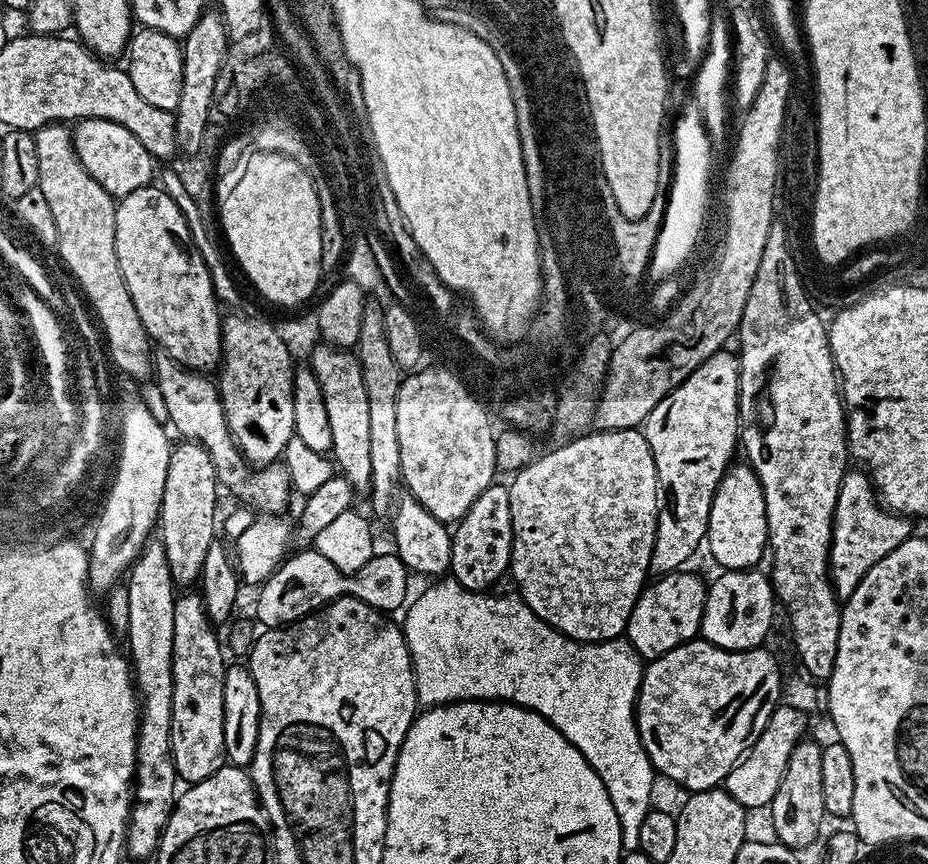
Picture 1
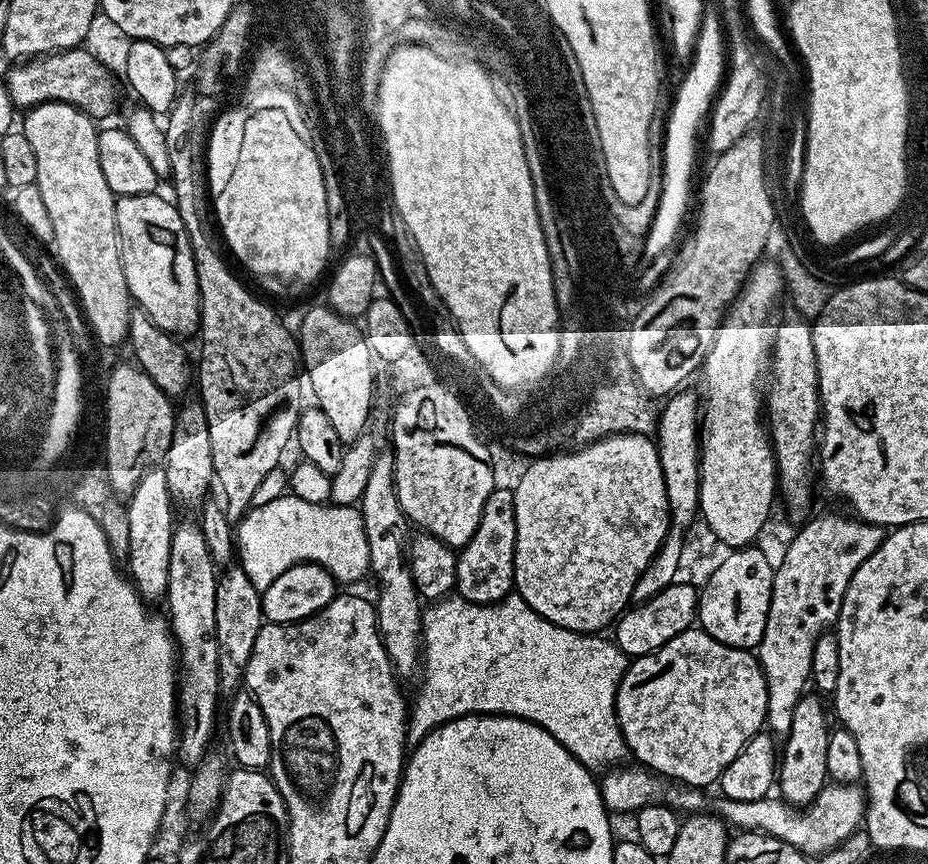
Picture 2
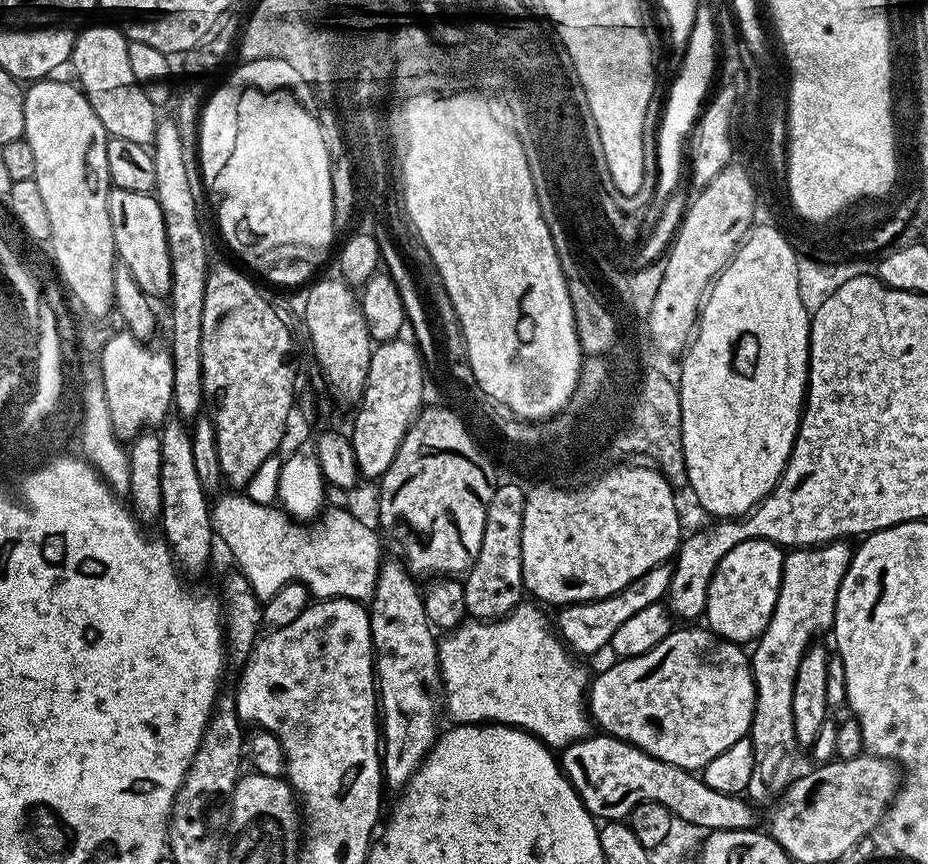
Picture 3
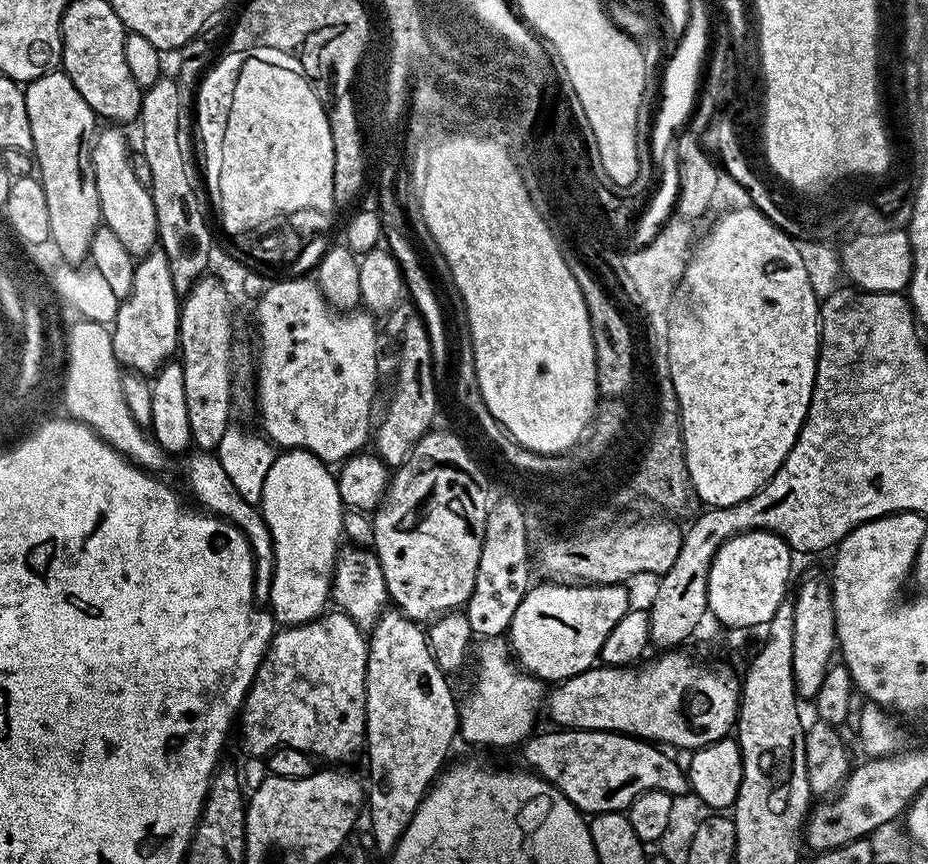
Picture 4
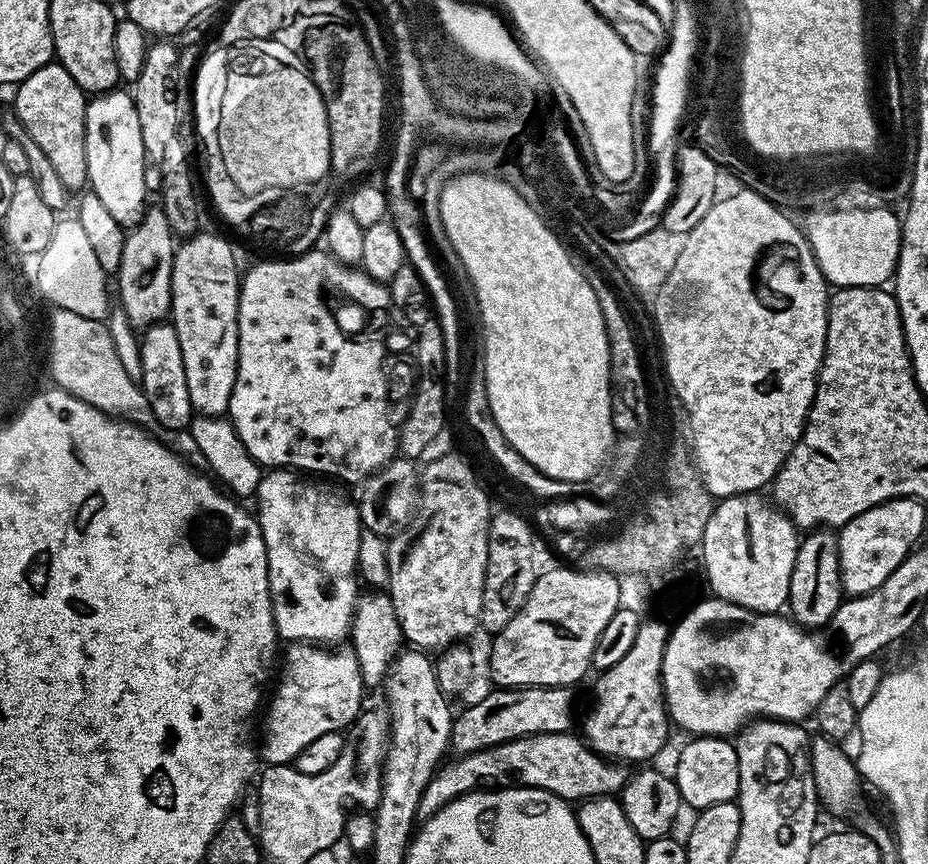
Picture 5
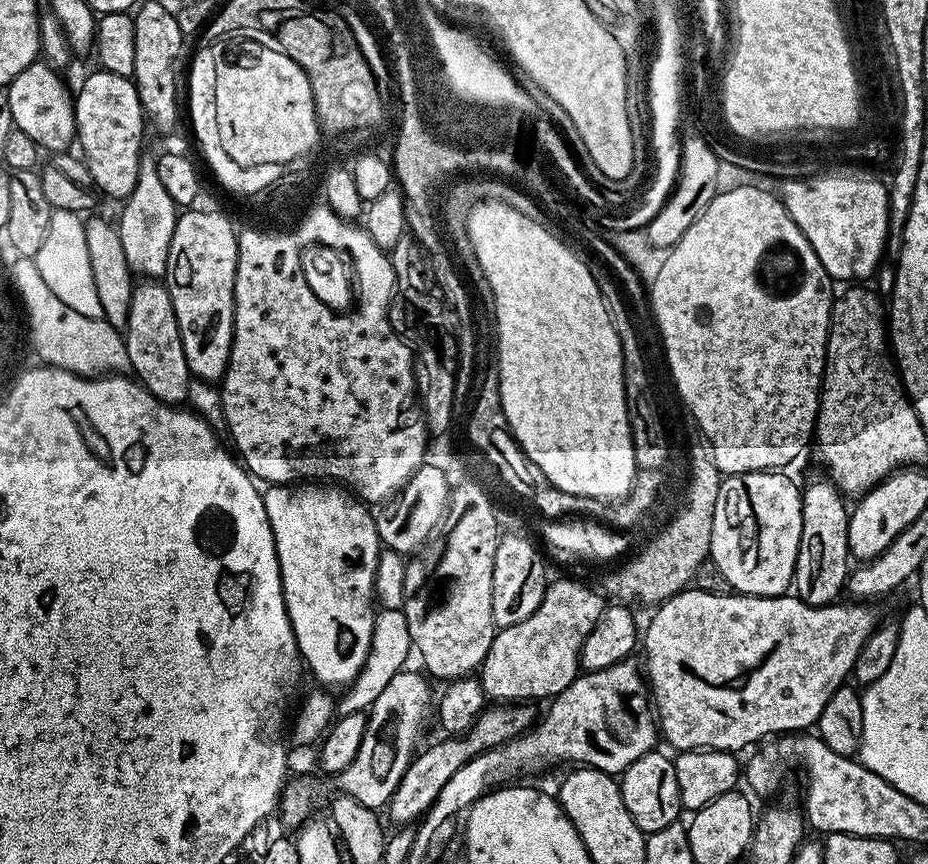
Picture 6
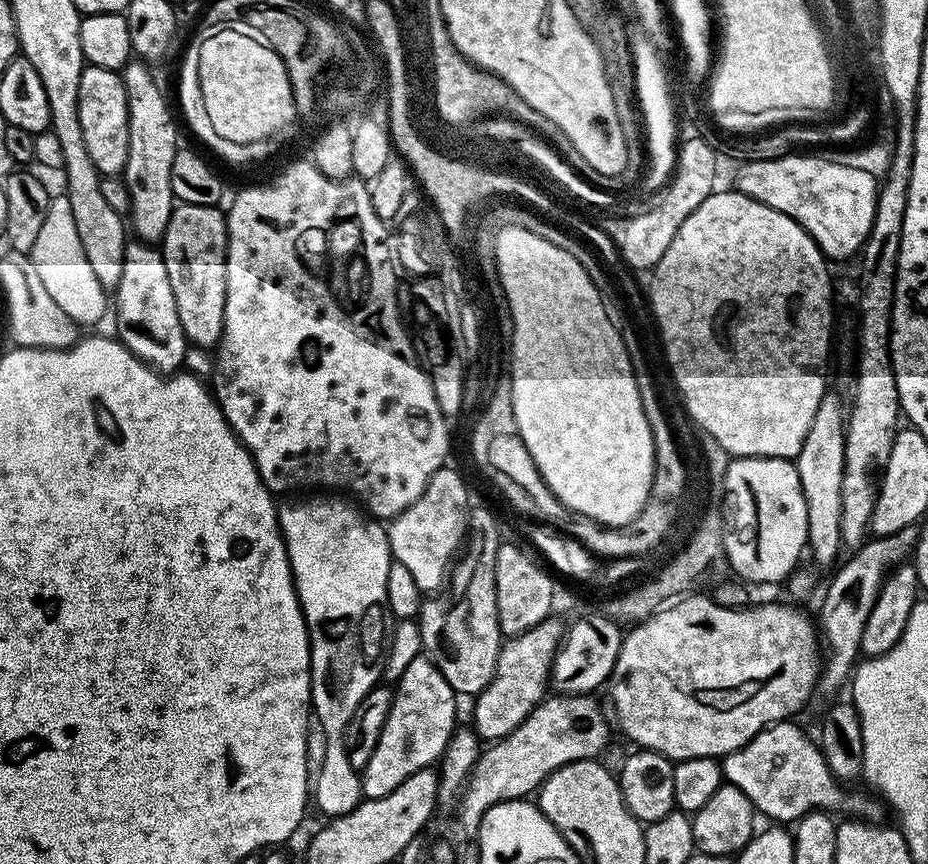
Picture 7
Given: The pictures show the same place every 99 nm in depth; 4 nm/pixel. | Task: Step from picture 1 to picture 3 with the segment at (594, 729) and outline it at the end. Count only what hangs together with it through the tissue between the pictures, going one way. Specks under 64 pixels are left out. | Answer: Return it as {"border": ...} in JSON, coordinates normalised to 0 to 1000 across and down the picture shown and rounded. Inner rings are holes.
{"border":[[[561,697],[539,718],[501,716],[480,735],[483,736],[480,741],[473,742],[476,815],[488,839],[550,838],[582,853],[596,868],[607,868],[634,855],[639,846],[640,838],[631,818],[636,778],[624,769],[626,765],[597,730],[592,714],[589,718],[581,708],[583,705],[573,699]]]}

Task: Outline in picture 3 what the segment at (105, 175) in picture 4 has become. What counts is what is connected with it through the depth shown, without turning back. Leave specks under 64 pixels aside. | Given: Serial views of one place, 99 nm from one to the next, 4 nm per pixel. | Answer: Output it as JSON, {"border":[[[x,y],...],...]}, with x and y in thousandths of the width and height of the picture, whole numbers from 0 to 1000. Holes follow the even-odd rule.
{"border":[[[122,216],[116,225],[116,242],[119,243],[119,262],[123,266],[125,295],[128,304],[139,310],[145,326],[161,345],[180,344],[185,336],[185,286],[181,284],[181,267],[175,252],[172,236],[167,226],[155,222],[141,222],[138,218]]]}

